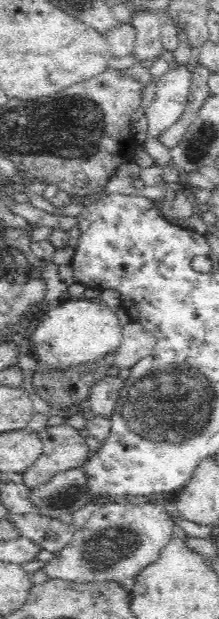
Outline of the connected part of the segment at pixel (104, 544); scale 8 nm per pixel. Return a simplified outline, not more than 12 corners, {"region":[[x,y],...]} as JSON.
{"region":[[161,500],[107,503],[40,568],[48,578],[126,580],[176,527]]}

